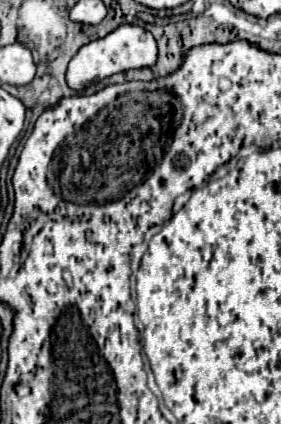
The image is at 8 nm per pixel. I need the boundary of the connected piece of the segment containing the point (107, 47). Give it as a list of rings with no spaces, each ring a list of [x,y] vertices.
[[[122,23],[120,27],[110,31],[106,37],[94,39],[80,47],[80,51],[72,57],[72,61],[68,65],[66,81],[72,89],[78,91],[78,89],[86,87],[88,83],[102,81],[118,71],[128,71],[134,67],[152,67],[156,55],[158,55],[156,41],[148,29],[144,29],[140,25],[132,25],[132,23]]]

